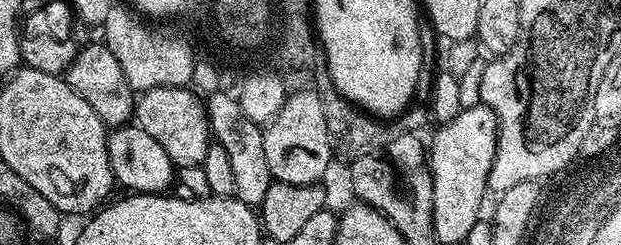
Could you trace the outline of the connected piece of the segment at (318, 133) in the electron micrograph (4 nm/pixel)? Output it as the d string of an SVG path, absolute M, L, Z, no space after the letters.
M313 90L295 92L283 101L283 107L266 125L263 133L265 162L272 177L281 184L314 184L322 181L327 167L331 164L333 143L326 132L324 116L320 113L320 103Z

